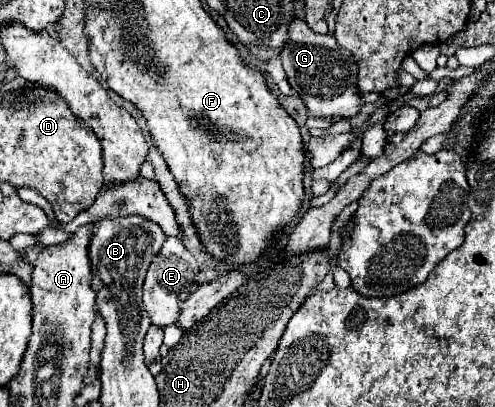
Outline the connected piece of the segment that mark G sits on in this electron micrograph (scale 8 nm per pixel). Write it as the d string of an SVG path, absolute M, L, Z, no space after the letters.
M294 17L288 25L288 41L280 53L282 65L292 89L306 103L314 117L352 117L358 113L360 91L356 87L358 67L352 55L338 47L332 35L314 33L304 19Z

